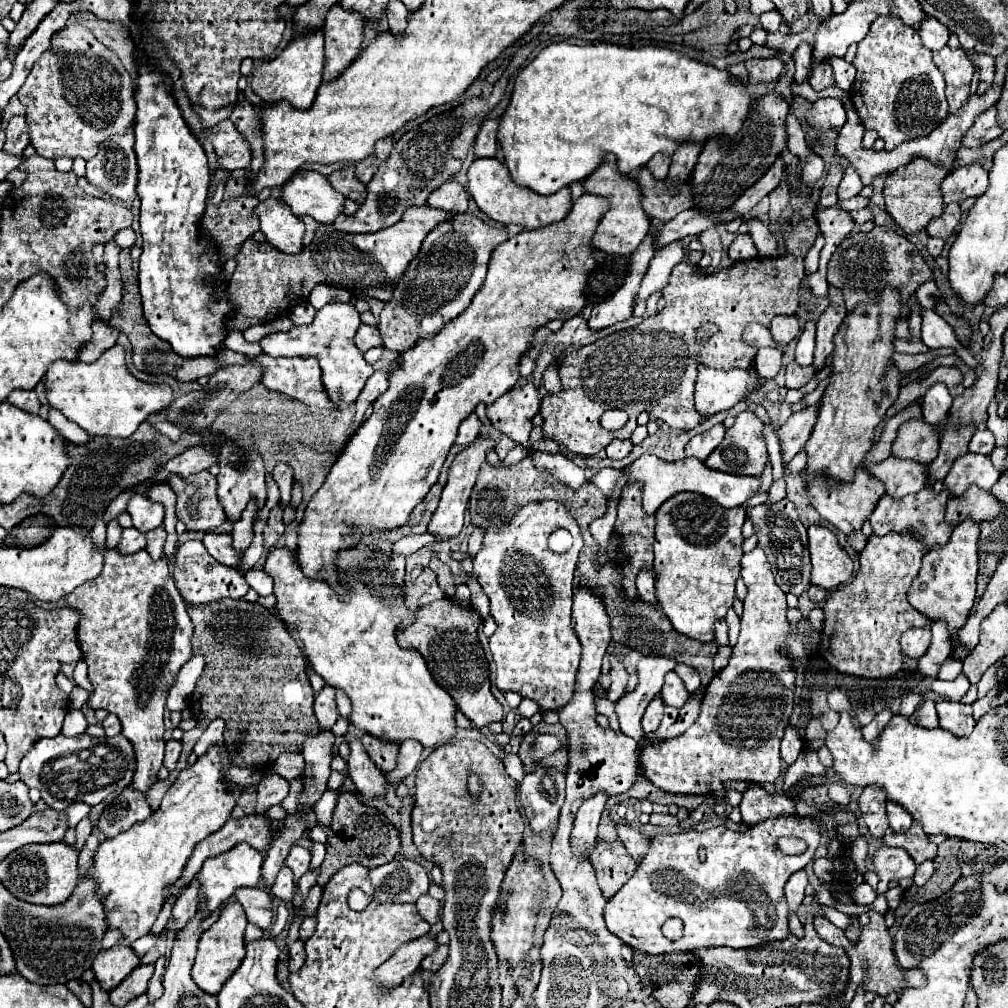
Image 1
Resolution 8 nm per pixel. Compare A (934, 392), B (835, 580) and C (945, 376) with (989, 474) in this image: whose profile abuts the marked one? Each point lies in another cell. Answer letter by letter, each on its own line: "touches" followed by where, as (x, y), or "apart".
A: apart
B: apart
C: apart

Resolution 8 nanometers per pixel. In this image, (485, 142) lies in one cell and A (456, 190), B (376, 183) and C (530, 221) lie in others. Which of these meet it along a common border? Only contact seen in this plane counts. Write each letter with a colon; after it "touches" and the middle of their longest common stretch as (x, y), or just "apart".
A: apart
B: touches (477, 133)
C: touches (485, 156)

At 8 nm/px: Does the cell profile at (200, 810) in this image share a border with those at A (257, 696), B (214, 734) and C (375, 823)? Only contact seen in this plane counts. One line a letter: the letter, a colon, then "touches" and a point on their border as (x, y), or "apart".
A: touches (168, 788)
B: touches (210, 746)
C: apart

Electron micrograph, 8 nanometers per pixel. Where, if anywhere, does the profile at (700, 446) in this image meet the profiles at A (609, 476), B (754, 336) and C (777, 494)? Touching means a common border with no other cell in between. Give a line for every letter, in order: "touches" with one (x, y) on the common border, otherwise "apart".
A: touches (695, 457)
B: apart
C: apart

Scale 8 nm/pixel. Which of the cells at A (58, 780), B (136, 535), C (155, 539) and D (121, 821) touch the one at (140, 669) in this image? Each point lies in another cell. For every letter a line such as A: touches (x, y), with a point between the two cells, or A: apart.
A: touches (133, 754)
B: touches (129, 553)
C: touches (152, 556)
D: touches (138, 789)

